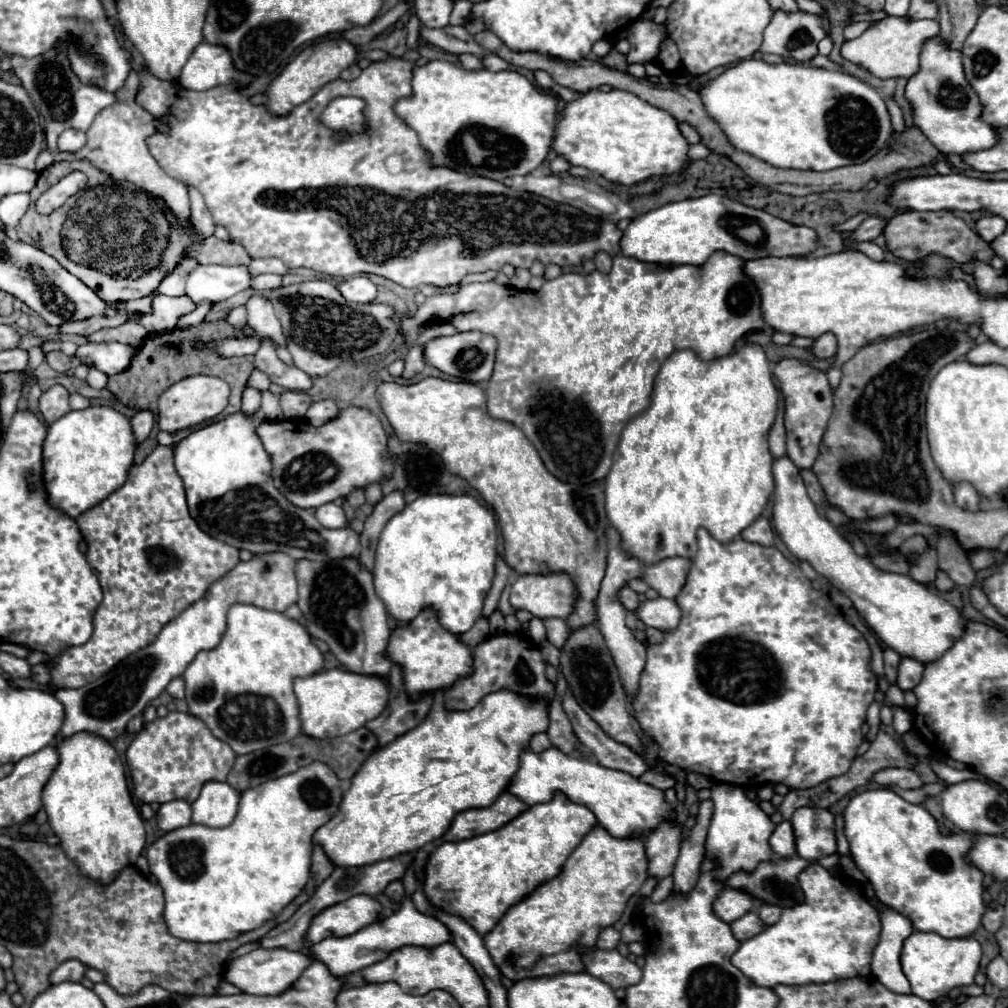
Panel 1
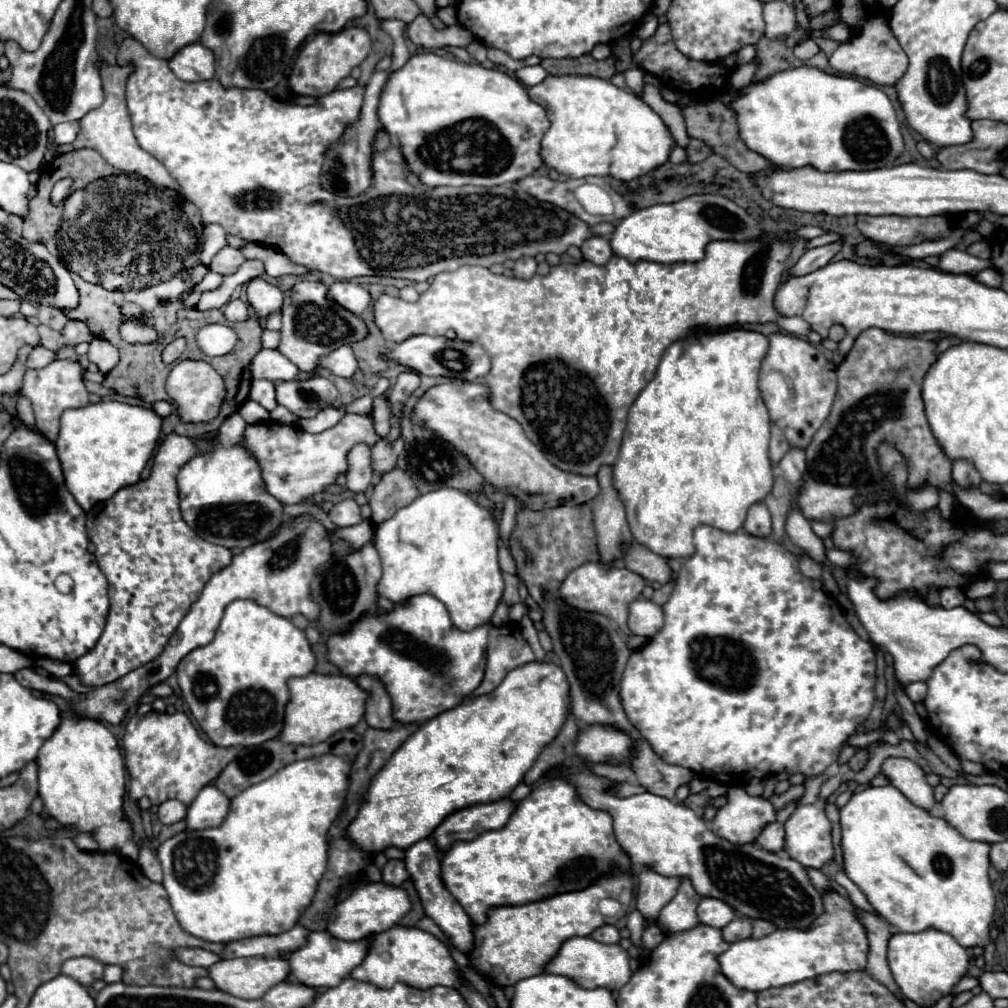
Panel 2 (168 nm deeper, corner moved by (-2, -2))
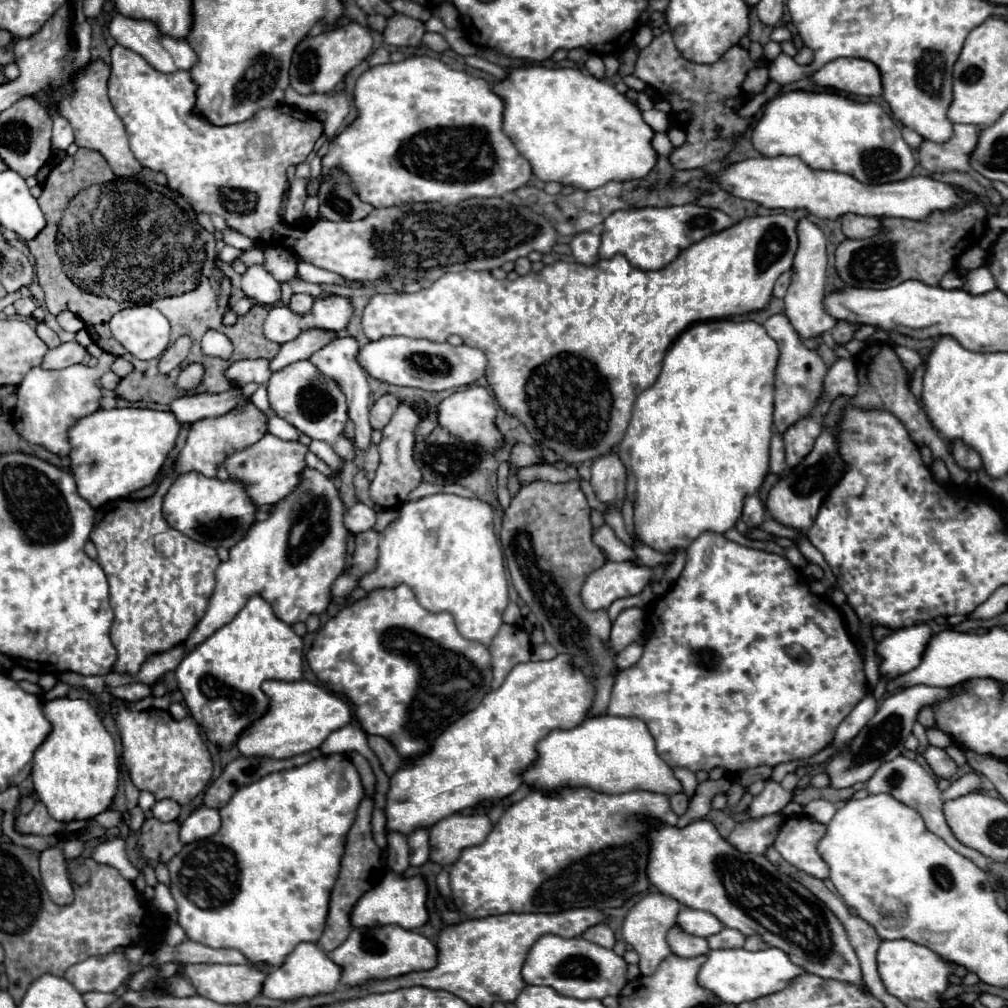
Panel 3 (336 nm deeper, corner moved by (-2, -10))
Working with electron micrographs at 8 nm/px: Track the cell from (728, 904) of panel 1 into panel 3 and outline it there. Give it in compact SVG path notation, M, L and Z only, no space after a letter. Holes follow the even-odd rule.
M683 908L677 916L677 926L681 926L681 930L685 930L687 934L693 934L693 936L713 936L717 934L723 924L711 914L711 912L705 912L705 910L691 910L691 908Z

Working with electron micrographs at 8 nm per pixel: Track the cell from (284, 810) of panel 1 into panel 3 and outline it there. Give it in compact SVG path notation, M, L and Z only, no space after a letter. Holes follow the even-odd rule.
M347 754L321 756L301 768L283 770L277 774L267 774L265 778L261 778L261 782L241 786L241 790L237 790L237 794L233 794L233 798L223 808L219 808L221 830L217 834L213 834L211 838L197 840L197 842L183 846L183 850L167 864L169 874L171 874L169 888L171 888L173 898L177 900L177 906L179 906L177 908L177 914L179 914L177 922L185 930L187 938L193 942L211 946L211 948L235 948L241 954L245 954L245 958L249 962L253 962L253 964L265 962L269 966L281 966L285 962L287 954L291 954L299 942L317 942L317 938L321 938L321 930L325 930L325 914L329 912L329 894L335 886L335 880L337 880L337 874L341 868L341 856L345 850L345 838L355 822L355 812L357 812L361 798L363 798L361 778L359 778L359 774Z

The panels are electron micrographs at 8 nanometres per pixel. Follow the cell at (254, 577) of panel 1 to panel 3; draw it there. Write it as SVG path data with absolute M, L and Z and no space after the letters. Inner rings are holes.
M305 468L297 490L277 502L267 520L255 520L249 534L229 548L229 558L215 572L217 586L209 608L185 642L187 650L231 622L255 594L261 594L273 606L277 618L287 624L305 622L309 614L325 612L331 602L331 584L345 570L349 530L343 524L343 514L345 506L333 478L315 468Z

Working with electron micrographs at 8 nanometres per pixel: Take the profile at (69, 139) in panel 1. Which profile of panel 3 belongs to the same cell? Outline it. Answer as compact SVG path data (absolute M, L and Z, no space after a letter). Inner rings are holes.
M55 116L53 120L53 148L55 150L67 150L73 144L73 128L63 116Z

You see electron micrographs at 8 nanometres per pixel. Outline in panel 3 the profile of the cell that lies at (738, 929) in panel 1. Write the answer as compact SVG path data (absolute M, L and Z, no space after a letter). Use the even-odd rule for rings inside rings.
M723 928L719 934L713 934L707 938L709 948L717 950L717 948L743 948L745 936L739 930L733 928Z

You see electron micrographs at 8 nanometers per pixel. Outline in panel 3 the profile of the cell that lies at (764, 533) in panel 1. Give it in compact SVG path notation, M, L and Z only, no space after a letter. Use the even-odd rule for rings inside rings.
M747 496L745 504L743 504L743 520L749 528L757 528L765 518L765 508L763 502L759 500L759 496Z

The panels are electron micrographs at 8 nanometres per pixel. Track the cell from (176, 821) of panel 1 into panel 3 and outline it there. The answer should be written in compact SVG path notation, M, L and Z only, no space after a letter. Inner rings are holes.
M165 798L165 800L155 802L155 806L151 808L151 812L153 812L153 816L155 816L157 820L161 820L161 822L171 822L171 820L175 820L175 818L179 816L181 806L179 806L177 802Z

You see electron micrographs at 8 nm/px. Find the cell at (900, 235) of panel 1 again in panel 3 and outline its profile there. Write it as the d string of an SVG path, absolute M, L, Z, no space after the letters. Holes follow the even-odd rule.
M845 214L839 220L841 220L843 234L847 238L869 238L869 236L877 234L877 224L879 224L877 218L857 216L857 214Z

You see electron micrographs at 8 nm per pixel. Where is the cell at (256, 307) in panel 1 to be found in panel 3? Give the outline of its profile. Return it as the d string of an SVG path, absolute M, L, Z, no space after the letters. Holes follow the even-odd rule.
M259 264L249 266L241 276L241 290L261 306L275 306L281 300L279 282Z

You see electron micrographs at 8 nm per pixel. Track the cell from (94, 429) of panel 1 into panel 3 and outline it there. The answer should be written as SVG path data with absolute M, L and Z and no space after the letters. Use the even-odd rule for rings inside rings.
M113 408L113 410L97 410L95 414L89 414L81 418L71 430L69 430L69 442L71 442L71 470L73 478L77 482L79 494L93 506L99 508L109 500L127 498L131 492L145 488L155 482L159 476L167 456L175 448L177 436L181 430L181 422L173 418L173 412L161 412L161 410L147 410L147 408Z

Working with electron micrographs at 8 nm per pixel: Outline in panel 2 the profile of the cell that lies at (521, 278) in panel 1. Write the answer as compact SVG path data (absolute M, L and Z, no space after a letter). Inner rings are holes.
M521 258L521 260L515 262L513 274L515 274L517 278L533 278L533 276L535 276L535 270L537 270L535 258Z

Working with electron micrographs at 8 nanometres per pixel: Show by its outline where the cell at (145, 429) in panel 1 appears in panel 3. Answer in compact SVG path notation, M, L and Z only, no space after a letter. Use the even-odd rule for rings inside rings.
M231 386L225 394L187 394L171 404L171 412L181 424L191 424L201 418L215 418L229 412L241 398L243 392L239 386Z

